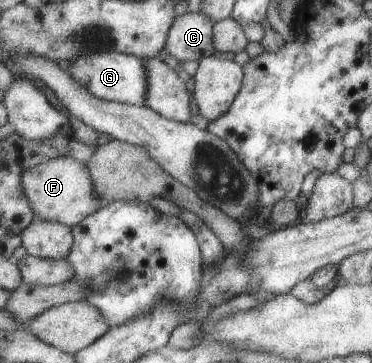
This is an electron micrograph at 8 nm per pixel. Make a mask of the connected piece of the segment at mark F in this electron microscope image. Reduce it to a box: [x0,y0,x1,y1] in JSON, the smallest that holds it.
[22,156,110,228]

